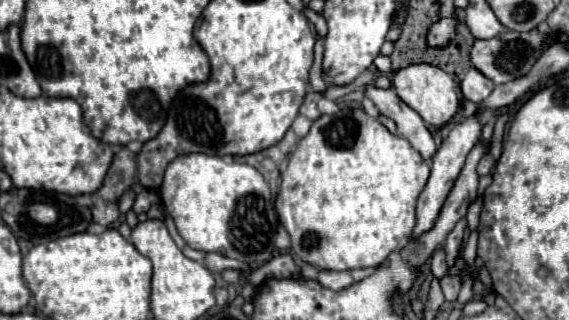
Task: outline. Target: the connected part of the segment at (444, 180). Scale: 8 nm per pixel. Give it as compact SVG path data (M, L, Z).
M473 113L473 115L465 117L461 123L457 123L457 125L449 131L449 135L443 139L441 147L439 147L437 153L433 155L431 177L429 177L429 181L427 181L425 189L421 191L419 201L417 201L417 225L415 225L415 229L413 229L413 237L421 235L423 231L427 231L427 229L433 227L433 223L435 223L435 219L437 219L437 215L439 215L439 211L441 211L445 199L447 199L447 193L451 191L451 187L453 187L453 183L455 183L459 171L461 171L463 165L465 165L467 153L469 153L469 151L479 143L479 139L481 139L481 131L483 131L481 115L479 115L479 113Z

